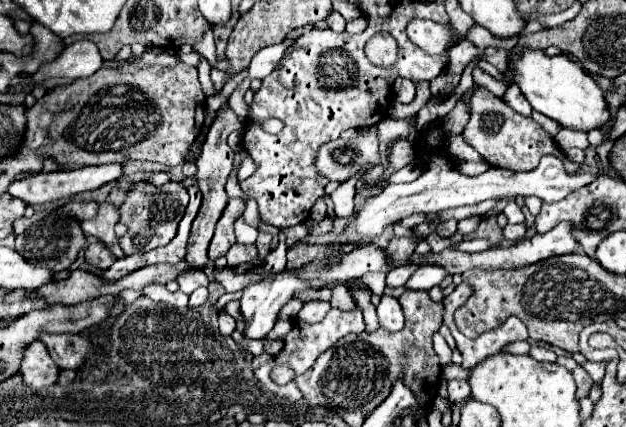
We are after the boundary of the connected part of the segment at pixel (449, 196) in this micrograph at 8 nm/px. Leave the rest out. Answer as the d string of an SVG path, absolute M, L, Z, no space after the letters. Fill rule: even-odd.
M433 156L429 162L429 168L413 182L409 184L387 184L377 196L369 198L365 206L359 210L351 226L345 230L345 242L357 242L357 244L367 244L371 242L373 236L379 236L387 226L391 226L397 220L403 220L415 212L423 214L439 214L447 208L455 206L469 206L469 204L479 204L483 200L501 200L501 198L517 198L517 196L537 196L543 202L559 202L565 198L569 192L577 190L592 183L597 178L587 172L580 174L568 174L563 168L563 162L555 156L543 156L539 166L531 172L509 172L503 168L489 168L485 174L479 176L463 176L451 166L447 166L445 156Z

